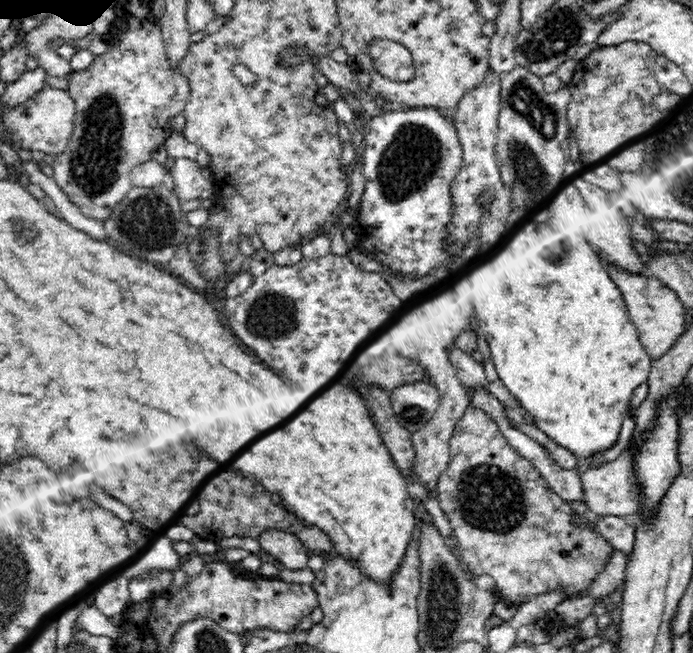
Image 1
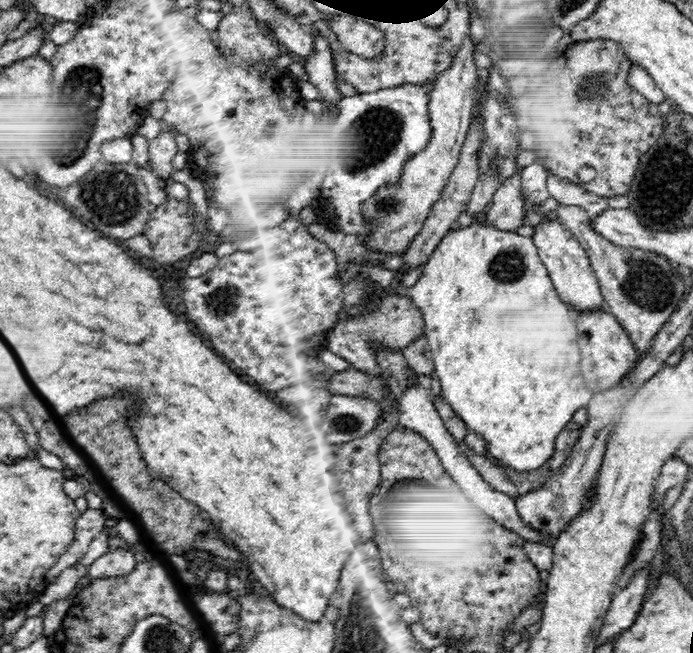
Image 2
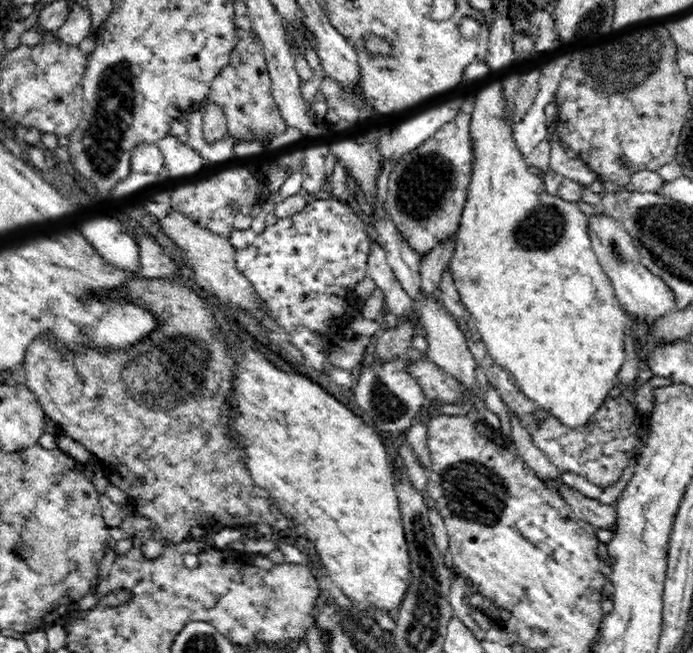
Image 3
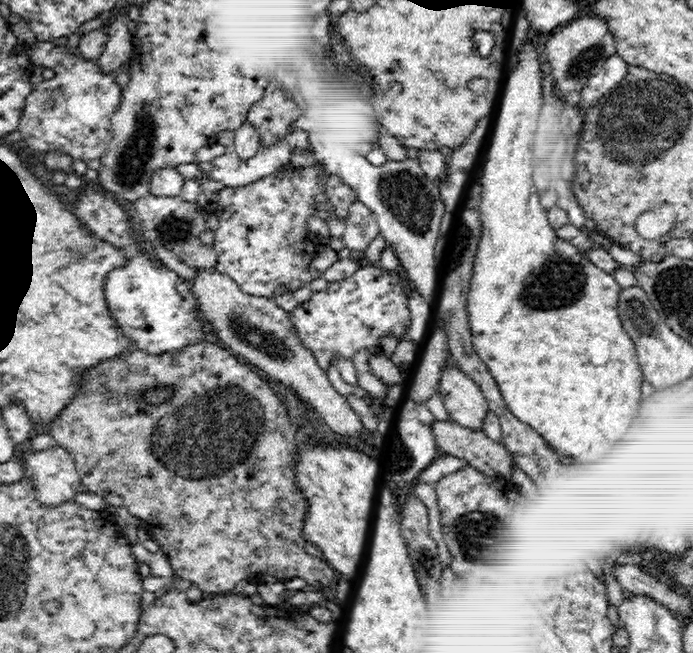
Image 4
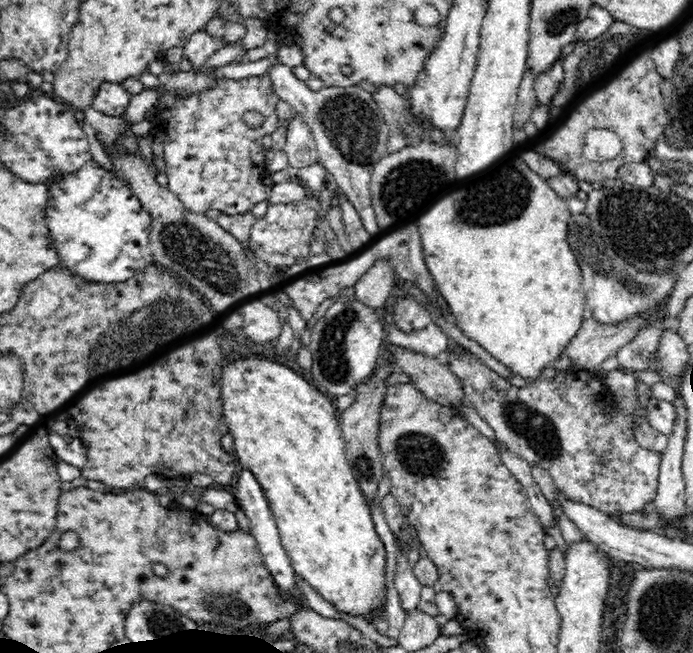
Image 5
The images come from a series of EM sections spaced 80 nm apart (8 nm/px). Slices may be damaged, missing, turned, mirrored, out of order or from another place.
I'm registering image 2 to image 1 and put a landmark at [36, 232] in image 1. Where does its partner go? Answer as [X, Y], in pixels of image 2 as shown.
[1, 200]

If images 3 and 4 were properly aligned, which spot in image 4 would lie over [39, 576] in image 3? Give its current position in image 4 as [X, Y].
[69, 629]

